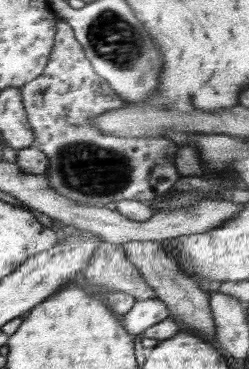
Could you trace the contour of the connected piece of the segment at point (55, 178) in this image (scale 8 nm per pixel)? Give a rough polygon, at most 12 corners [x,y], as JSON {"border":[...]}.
{"border":[[60,19],[19,87],[49,186],[147,204],[181,178],[165,136],[104,133],[126,102]]}

